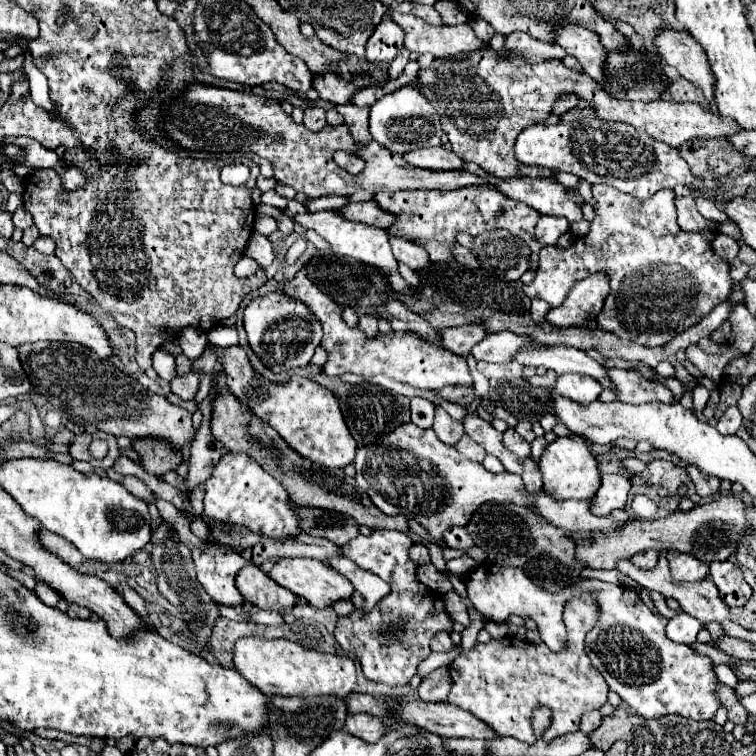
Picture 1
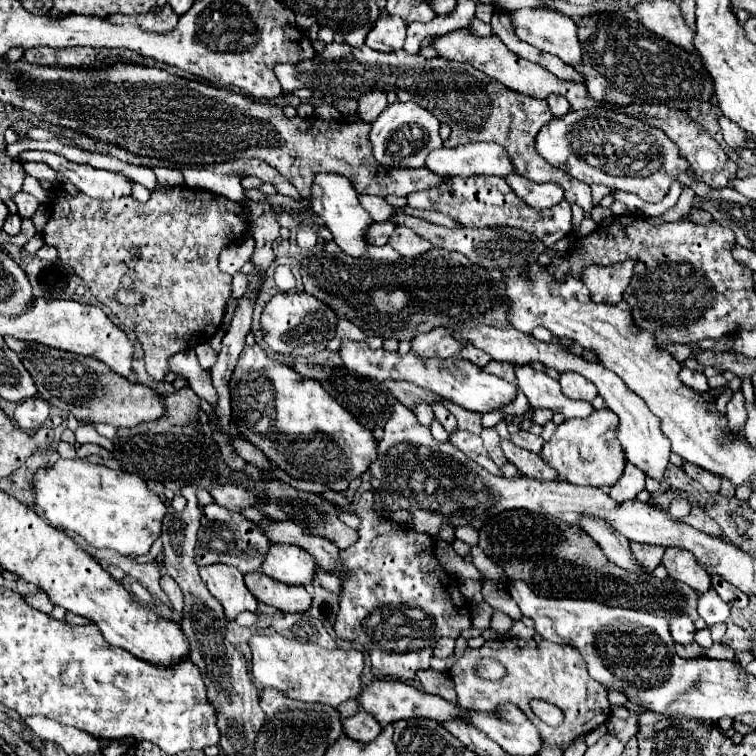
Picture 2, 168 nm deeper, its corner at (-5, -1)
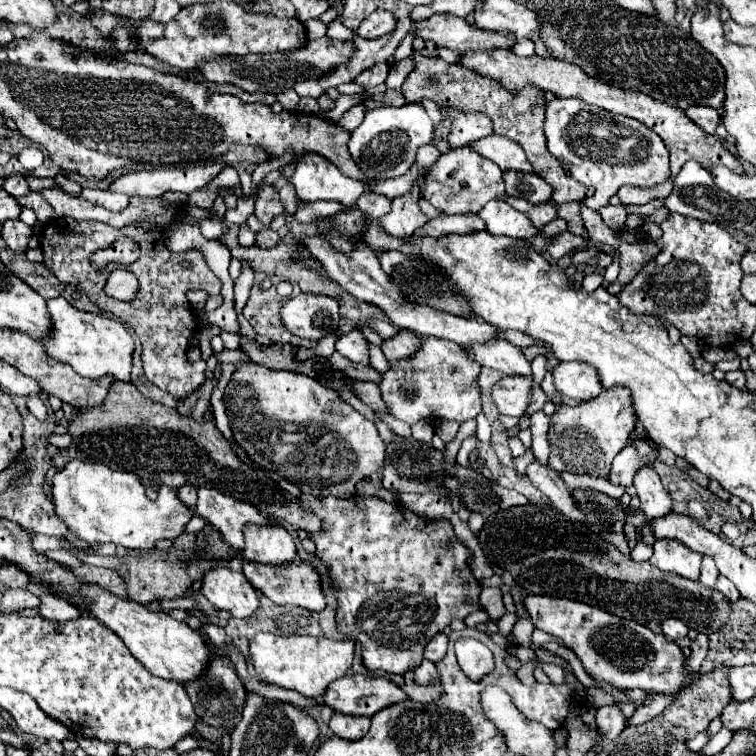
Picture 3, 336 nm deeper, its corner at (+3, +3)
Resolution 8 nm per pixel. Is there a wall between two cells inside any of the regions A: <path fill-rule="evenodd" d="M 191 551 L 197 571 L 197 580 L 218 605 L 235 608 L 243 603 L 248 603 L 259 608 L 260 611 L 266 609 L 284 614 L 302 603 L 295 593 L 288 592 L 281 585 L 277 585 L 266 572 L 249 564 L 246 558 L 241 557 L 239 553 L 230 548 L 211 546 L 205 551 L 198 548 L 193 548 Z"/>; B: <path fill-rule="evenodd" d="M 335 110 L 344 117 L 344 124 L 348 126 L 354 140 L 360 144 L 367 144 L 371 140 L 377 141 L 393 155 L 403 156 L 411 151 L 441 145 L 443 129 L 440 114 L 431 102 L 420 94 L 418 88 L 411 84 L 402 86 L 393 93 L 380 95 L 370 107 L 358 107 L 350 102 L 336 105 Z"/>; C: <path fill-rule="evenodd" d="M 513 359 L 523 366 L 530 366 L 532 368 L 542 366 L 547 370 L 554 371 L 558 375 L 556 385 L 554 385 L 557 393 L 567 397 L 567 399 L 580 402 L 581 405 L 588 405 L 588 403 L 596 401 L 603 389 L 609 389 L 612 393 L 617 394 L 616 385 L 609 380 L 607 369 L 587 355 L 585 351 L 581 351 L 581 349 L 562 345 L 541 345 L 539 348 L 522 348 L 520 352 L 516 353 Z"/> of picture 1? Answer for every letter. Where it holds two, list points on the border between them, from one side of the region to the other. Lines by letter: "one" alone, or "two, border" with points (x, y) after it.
A: two, border (248, 564), (236, 574), (234, 580), (237, 590), (246, 602)
B: two, border (369, 107), (368, 129), (372, 139)
C: two, border (558, 376), (567, 372), (586, 374), (592, 376), (603, 388)

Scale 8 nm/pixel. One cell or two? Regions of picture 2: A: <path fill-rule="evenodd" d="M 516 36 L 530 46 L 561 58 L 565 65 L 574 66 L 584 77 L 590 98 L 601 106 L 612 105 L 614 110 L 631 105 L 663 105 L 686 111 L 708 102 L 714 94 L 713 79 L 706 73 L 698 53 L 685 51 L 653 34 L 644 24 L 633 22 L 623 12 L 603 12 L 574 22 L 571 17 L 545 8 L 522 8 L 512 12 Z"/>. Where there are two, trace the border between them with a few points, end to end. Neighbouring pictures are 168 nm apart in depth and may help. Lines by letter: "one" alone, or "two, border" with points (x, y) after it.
A: two, border (576, 22), (583, 56), (579, 64), (573, 65)

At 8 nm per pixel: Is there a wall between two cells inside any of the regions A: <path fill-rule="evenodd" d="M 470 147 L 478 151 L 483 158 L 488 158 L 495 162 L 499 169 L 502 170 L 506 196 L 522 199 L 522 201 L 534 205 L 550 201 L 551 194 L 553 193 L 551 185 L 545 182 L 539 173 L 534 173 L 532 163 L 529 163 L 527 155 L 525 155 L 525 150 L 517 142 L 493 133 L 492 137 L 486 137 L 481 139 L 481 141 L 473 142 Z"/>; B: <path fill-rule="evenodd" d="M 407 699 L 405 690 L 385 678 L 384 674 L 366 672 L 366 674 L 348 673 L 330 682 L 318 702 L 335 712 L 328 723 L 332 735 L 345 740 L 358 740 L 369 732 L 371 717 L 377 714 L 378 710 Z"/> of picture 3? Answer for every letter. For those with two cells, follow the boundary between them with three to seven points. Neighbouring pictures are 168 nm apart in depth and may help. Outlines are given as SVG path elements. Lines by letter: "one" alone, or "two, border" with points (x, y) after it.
A: two, border (502, 171), (505, 169), (516, 169), (533, 173)
B: two, border (335, 713), (340, 712), (370, 717)

